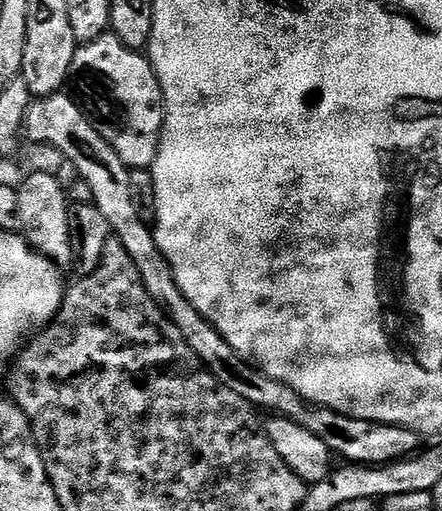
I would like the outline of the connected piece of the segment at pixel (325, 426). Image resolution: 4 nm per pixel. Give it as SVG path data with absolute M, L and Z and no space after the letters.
M69 95L43 96L35 99L26 112L26 121L22 123L25 139L32 144L47 144L60 150L63 161L70 164L82 175L86 188L90 191L89 199L104 214L104 222L108 222L113 239L124 246L128 258L134 263L134 272L139 282L148 290L150 301L163 313L170 315L176 331L182 335L190 352L199 360L205 371L219 380L224 387L232 390L247 405L255 404L258 408L270 412L275 417L283 416L292 422L310 430L328 446L328 450L342 462L351 464L391 464L413 456L420 448L420 437L417 432L401 428L395 424L373 424L370 420L361 420L351 416L341 416L327 408L311 406L301 400L287 384L280 384L265 376L257 368L247 364L224 342L219 332L184 298L180 286L176 286L176 278L172 274L170 264L164 258L160 246L156 246L156 238L151 225L146 224L136 214L136 206L132 206L132 196L128 194L128 178L130 172L120 162L116 150L100 138L100 134L90 124L90 120L78 109L77 102Z

